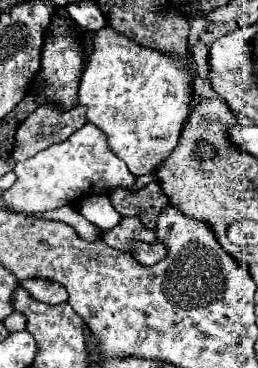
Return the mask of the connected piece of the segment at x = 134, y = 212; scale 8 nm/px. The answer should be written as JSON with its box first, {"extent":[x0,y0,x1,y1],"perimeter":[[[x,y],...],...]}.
{"extent":[109,182,169,230],"perimeter":[[[151,182],[149,186],[141,188],[139,192],[131,194],[122,188],[116,188],[109,192],[109,199],[115,210],[123,216],[135,216],[147,228],[155,230],[155,220],[161,208],[169,204],[167,194],[159,188],[159,182]]]}

